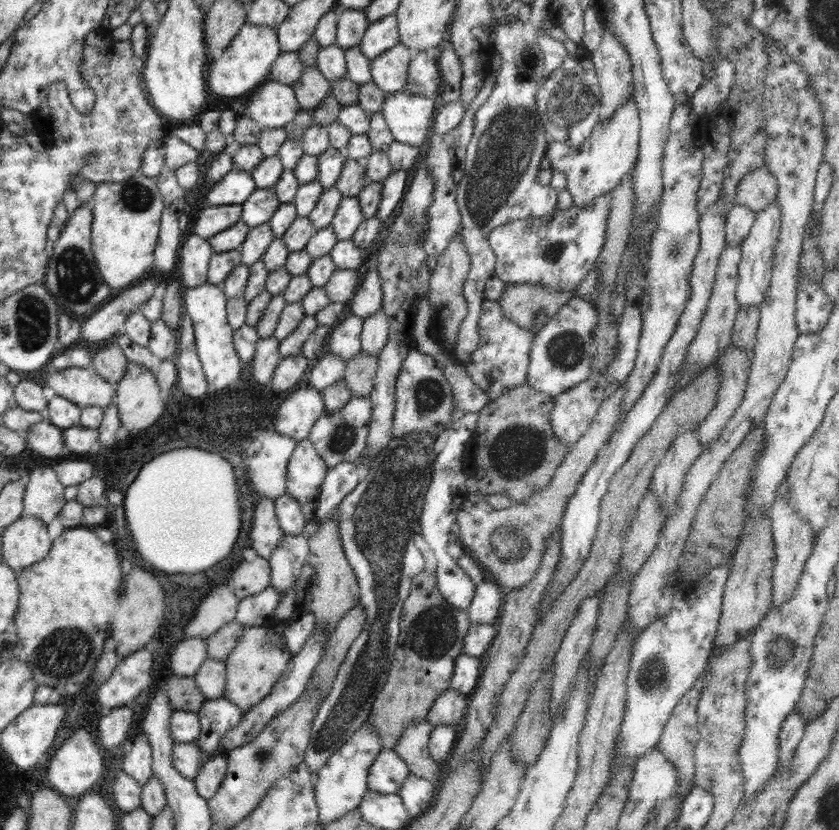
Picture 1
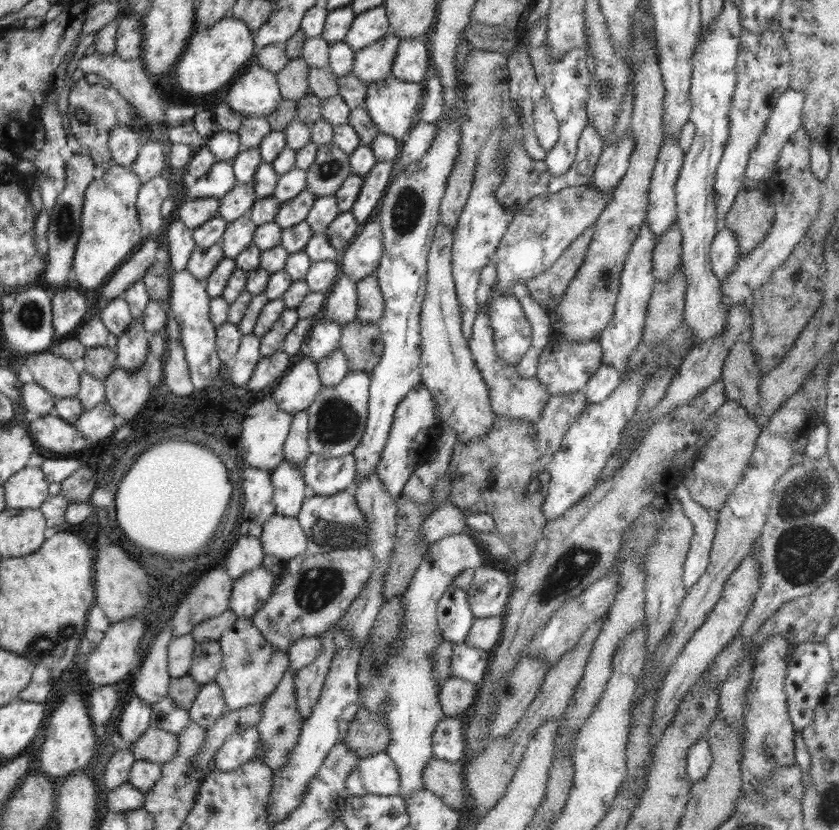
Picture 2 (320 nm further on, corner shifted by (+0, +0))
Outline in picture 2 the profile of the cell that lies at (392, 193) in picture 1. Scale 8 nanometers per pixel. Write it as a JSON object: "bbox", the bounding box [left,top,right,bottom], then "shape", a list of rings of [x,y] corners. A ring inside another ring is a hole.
{"bbox":[351,161,396,227],"shape":[[[377,161],[372,170],[363,176],[364,182],[358,194],[358,200],[352,205],[351,210],[360,227],[364,227],[368,218],[372,216],[380,198],[385,195],[384,190],[391,183],[390,178],[396,172],[396,166],[392,161]]]}

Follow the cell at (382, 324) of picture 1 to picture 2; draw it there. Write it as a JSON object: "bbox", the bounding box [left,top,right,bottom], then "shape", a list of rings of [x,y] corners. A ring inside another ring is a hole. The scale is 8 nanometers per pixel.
{"bbox":[356,272,384,324],"shape":[[[375,272],[356,284],[358,293],[357,320],[377,324],[384,312],[384,299]]]}

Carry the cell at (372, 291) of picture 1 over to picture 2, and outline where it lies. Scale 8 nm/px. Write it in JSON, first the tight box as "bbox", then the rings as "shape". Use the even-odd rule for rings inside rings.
{"bbox":[340,222,383,284],"shape":[[[368,222],[355,236],[344,255],[340,258],[341,273],[358,284],[376,272],[382,259],[383,240],[380,223]]]}

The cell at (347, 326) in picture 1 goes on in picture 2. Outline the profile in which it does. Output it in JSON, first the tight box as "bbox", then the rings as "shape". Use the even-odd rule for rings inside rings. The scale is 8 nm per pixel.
{"bbox":[322,274,357,328],"shape":[[[341,274],[325,297],[326,302],[324,302],[324,310],[322,310],[324,319],[334,321],[342,328],[357,318],[357,287],[350,278]]]}

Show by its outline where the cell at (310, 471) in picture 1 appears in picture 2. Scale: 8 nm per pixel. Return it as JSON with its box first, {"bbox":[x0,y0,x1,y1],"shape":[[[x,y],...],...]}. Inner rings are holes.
{"bbox":[283,411,310,470],"shape":[[[306,411],[297,412],[292,419],[288,436],[286,437],[283,453],[285,459],[297,464],[303,470],[304,461],[310,456],[308,444],[309,420]]]}

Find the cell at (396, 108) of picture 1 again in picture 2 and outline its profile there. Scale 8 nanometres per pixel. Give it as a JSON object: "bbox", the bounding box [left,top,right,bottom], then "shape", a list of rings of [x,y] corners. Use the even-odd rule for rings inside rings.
{"bbox":[365,75,422,141],"shape":[[[392,75],[377,83],[367,83],[365,109],[380,133],[389,134],[401,141],[406,139],[409,130],[415,124],[421,102],[422,87],[418,83],[406,82]]]}

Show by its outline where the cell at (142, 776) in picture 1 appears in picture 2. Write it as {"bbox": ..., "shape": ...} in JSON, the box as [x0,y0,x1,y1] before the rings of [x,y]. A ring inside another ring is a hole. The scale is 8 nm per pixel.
{"bbox":[116,695,152,752],"shape":[[[133,695],[118,718],[120,724],[116,724],[116,728],[128,743],[127,747],[130,752],[132,752],[133,744],[137,743],[138,737],[152,726],[150,725],[151,708],[152,706]]]}

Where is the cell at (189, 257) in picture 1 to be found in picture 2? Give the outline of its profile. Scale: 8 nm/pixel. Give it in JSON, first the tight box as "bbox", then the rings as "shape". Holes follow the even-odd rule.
{"bbox":[161,220,197,271],"shape":[[[174,220],[161,240],[168,251],[168,262],[173,271],[186,271],[192,250],[197,247],[194,243],[193,230],[187,228],[180,220]]]}

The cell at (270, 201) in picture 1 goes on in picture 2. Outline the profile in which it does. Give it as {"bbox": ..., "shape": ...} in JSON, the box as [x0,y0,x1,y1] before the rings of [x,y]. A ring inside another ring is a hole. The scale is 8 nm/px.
{"bbox":[218,181,256,222],"shape":[[[236,181],[232,190],[219,200],[218,215],[226,222],[234,222],[238,218],[244,217],[252,210],[252,205],[256,202],[254,183],[243,183]]]}

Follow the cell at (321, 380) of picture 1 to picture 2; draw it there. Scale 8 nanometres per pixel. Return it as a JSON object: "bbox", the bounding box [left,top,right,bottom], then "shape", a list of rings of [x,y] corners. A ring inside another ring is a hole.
{"bbox":[305,319,341,364],"shape":[[[328,319],[318,320],[311,326],[310,338],[305,340],[308,357],[316,364],[330,352],[339,349],[341,326]]]}

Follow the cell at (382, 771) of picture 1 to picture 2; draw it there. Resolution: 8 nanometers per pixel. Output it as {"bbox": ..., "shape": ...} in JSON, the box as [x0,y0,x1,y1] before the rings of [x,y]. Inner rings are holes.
{"bbox":[345,752,399,796],"shape":[[[386,752],[358,760],[345,782],[348,796],[399,794],[399,774]]]}

